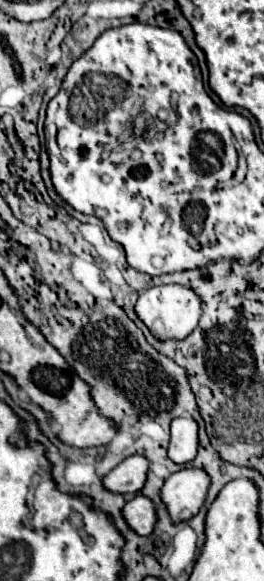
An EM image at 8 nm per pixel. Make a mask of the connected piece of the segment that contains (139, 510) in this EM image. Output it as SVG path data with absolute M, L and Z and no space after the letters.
M140 494L126 502L126 506L122 508L122 516L138 536L148 536L156 524L154 504Z

